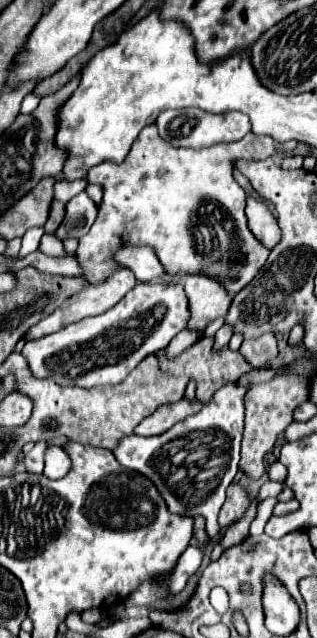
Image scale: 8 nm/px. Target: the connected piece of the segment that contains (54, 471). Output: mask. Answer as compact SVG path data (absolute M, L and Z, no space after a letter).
M53 446L45 452L45 468L43 474L51 480L63 478L71 468L71 460L67 456L67 452L61 446Z

